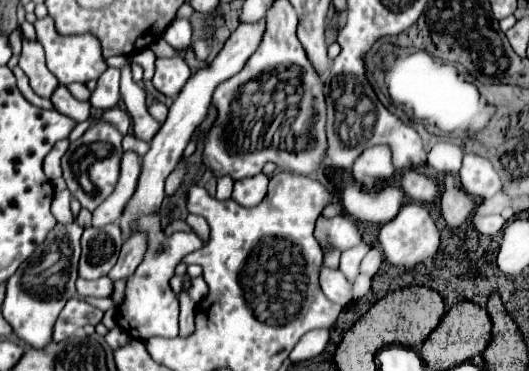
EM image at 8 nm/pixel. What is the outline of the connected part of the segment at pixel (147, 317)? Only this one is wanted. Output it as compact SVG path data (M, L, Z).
M159 214L151 218L143 218L139 230L149 230L149 250L139 264L139 268L127 280L125 304L121 304L117 312L117 324L131 336L139 340L149 340L153 336L175 338L179 334L179 306L177 296L169 288L169 278L175 272L177 262L199 248L205 246L205 240L197 232L175 232L169 238L163 234Z

